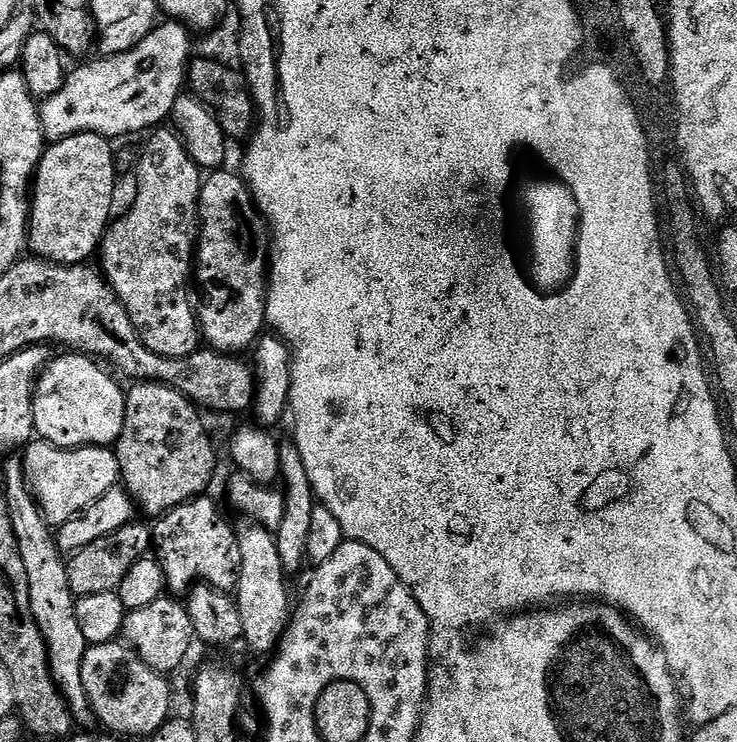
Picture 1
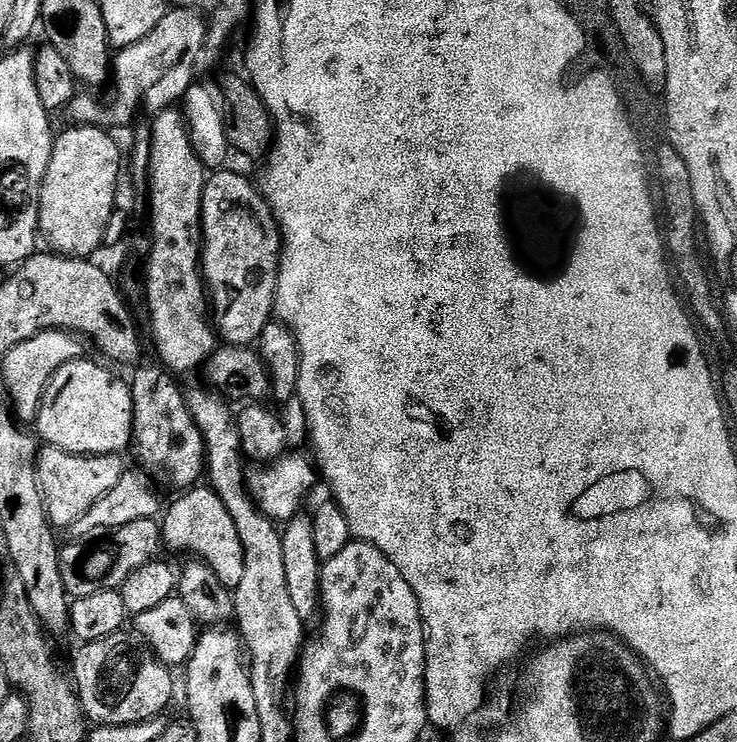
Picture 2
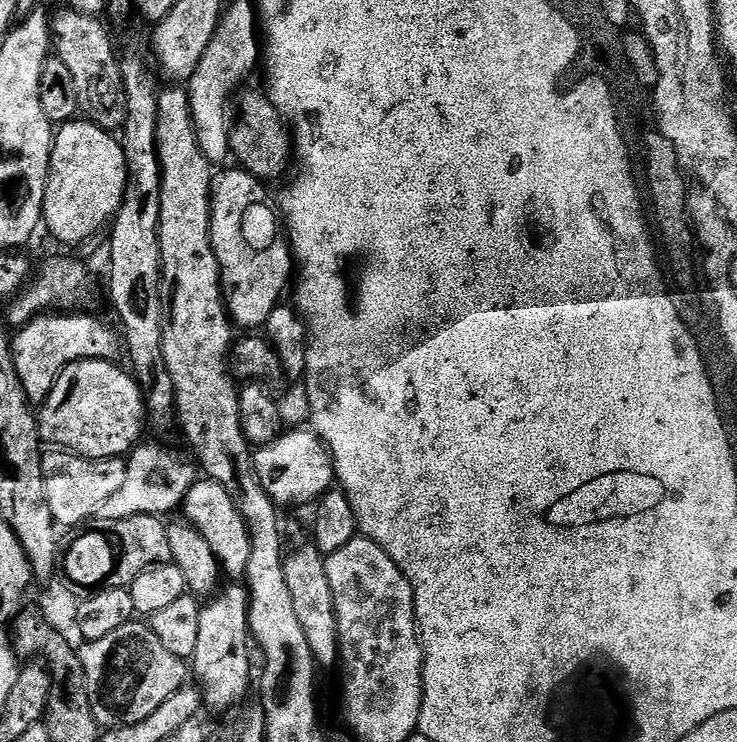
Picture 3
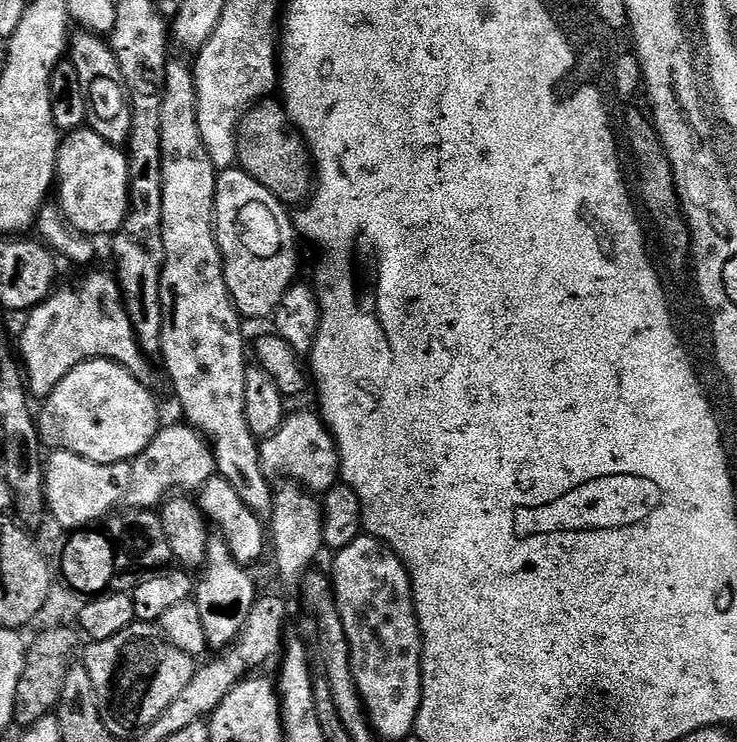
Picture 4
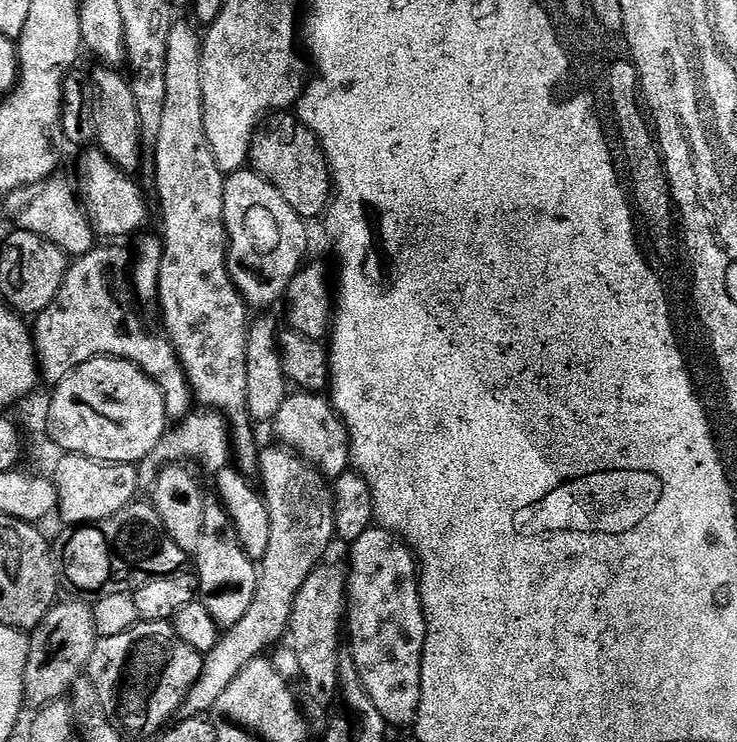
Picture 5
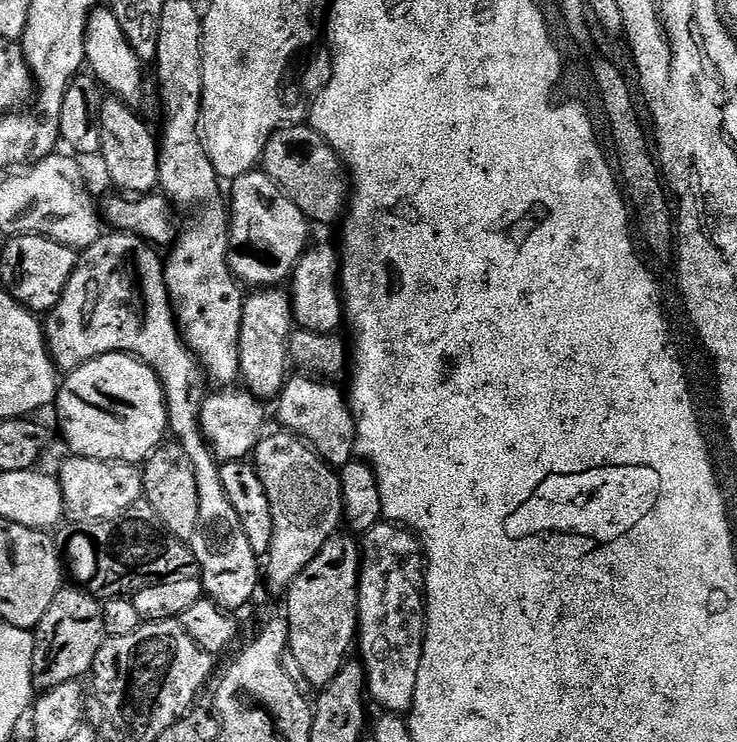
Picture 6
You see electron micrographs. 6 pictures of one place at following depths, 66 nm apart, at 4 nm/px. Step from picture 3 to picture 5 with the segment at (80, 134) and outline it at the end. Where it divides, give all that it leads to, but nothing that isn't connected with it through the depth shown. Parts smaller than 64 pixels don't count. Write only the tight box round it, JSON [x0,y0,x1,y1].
[79,151,148,238]

